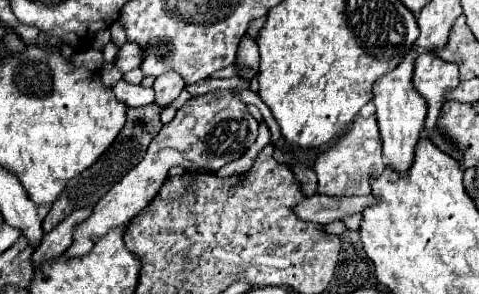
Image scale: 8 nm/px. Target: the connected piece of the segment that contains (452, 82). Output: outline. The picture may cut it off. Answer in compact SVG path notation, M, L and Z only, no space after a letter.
M431 52L419 54L415 62L415 74L413 74L413 84L417 92L427 100L427 118L425 118L425 132L433 144L449 154L451 158L459 158L439 134L435 134L435 122L439 120L439 110L443 108L447 100L447 90L453 90L459 86L459 70L457 64L445 62L441 58L435 58Z

